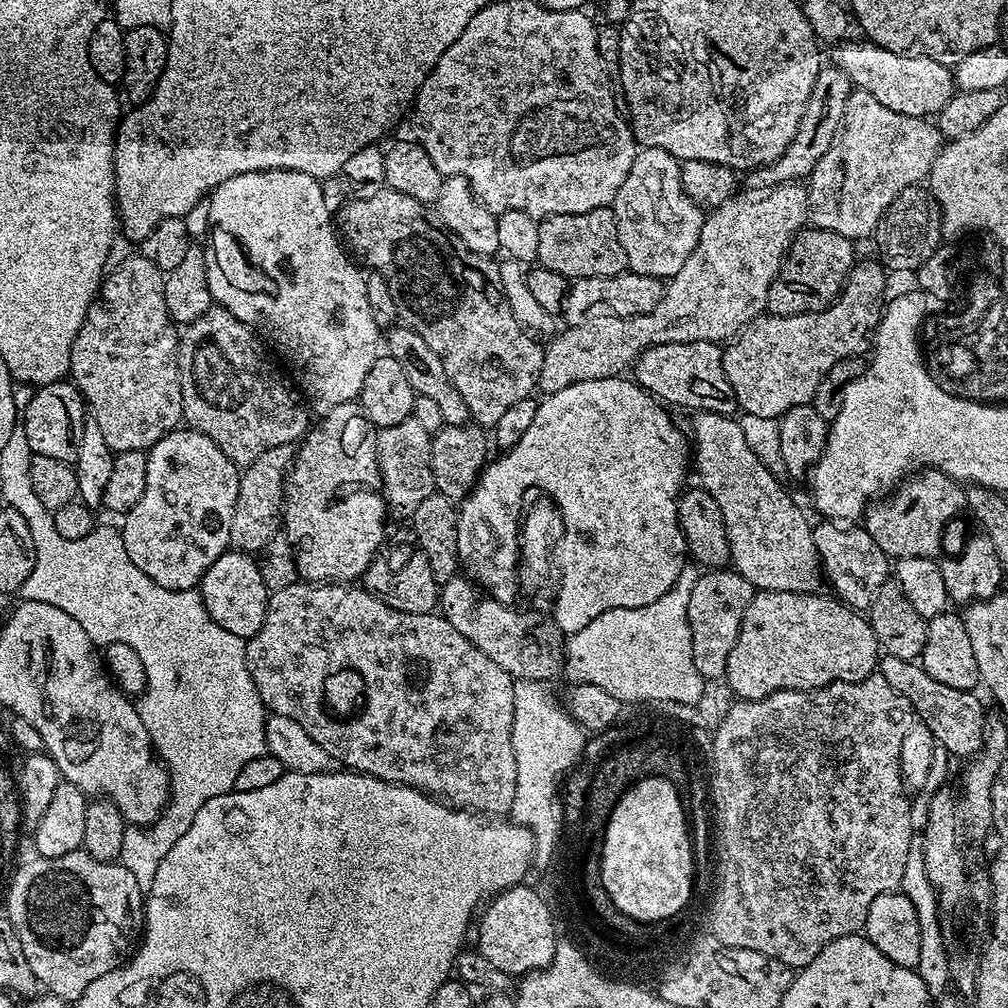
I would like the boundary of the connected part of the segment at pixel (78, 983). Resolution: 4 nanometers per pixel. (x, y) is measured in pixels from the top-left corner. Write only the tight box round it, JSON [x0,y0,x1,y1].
[6,850,145,1000]

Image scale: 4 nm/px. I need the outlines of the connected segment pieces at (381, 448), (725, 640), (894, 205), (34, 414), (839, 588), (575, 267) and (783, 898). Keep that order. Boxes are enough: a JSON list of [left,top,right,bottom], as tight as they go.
[[376,418,437,517],[688,570,754,682],[874,183,941,274],[22,379,86,464],[813,522,890,610],[538,207,628,281],[710,674,914,970]]

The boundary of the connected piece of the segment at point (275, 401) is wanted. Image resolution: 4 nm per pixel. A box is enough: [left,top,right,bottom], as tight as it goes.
[176,306,310,466]

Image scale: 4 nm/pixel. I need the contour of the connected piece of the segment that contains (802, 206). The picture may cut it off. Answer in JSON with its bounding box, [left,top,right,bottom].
[538,182,809,394]

